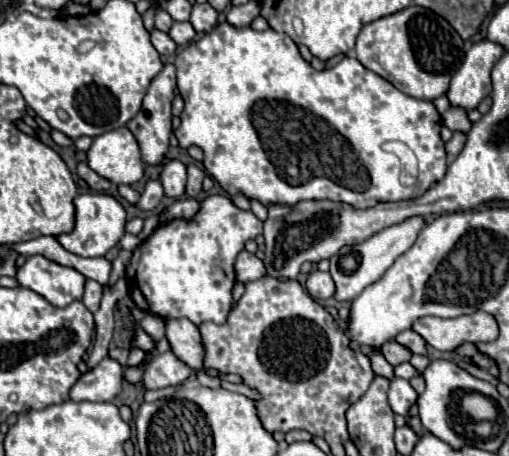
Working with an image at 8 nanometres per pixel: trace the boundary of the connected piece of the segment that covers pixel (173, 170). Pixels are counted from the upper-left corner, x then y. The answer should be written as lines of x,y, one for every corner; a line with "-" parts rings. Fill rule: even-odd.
170,160
160,174
160,182
164,186
164,194
168,198
182,198
184,196
184,188
186,188
186,164
182,164
180,160

